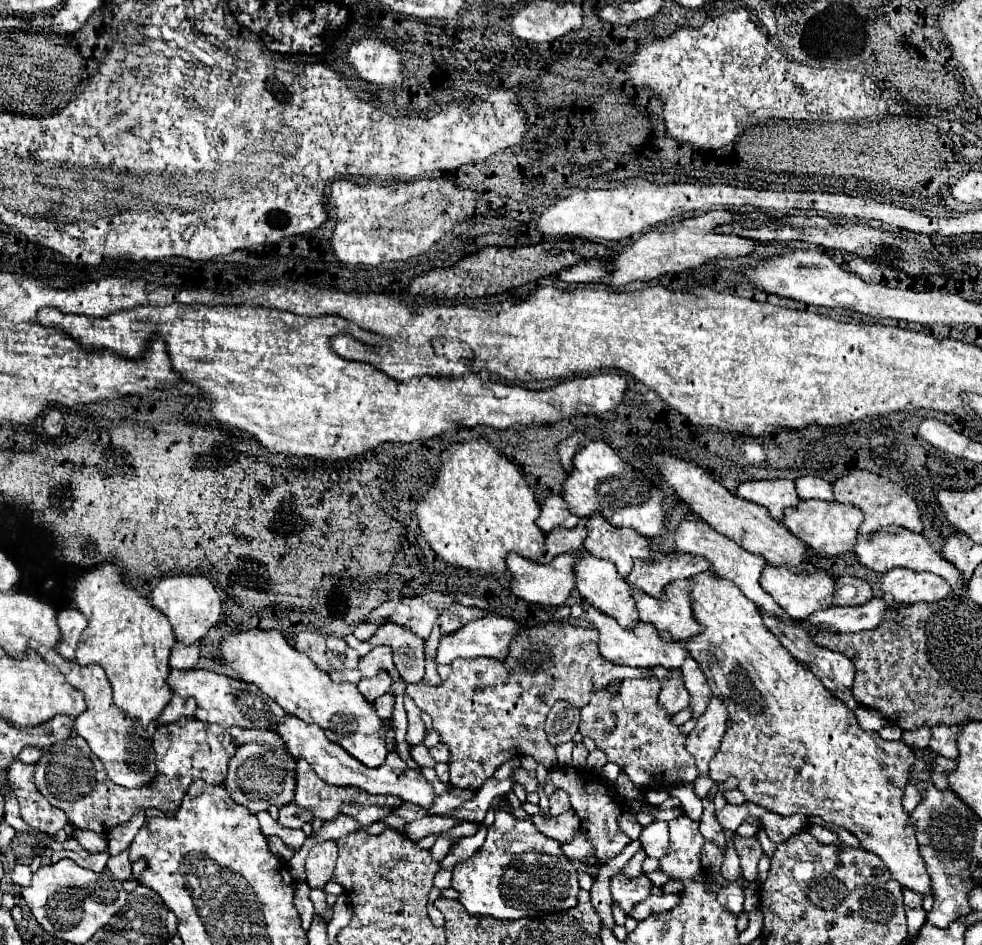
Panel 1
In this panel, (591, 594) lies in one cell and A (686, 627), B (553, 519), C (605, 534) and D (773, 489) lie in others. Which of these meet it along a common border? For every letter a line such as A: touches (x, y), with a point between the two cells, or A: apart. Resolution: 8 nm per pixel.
A: touches (636, 605)
B: apart
C: touches (607, 560)
D: apart

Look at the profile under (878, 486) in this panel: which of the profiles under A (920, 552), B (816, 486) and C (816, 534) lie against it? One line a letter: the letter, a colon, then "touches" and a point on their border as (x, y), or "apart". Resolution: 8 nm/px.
A: touches (891, 527)
B: touches (832, 491)
C: touches (854, 506)

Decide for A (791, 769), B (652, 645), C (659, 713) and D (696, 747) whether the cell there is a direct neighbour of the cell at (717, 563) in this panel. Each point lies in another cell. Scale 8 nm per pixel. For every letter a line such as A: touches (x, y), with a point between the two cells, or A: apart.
A: touches (737, 587)
B: apart
C: apart
D: apart

